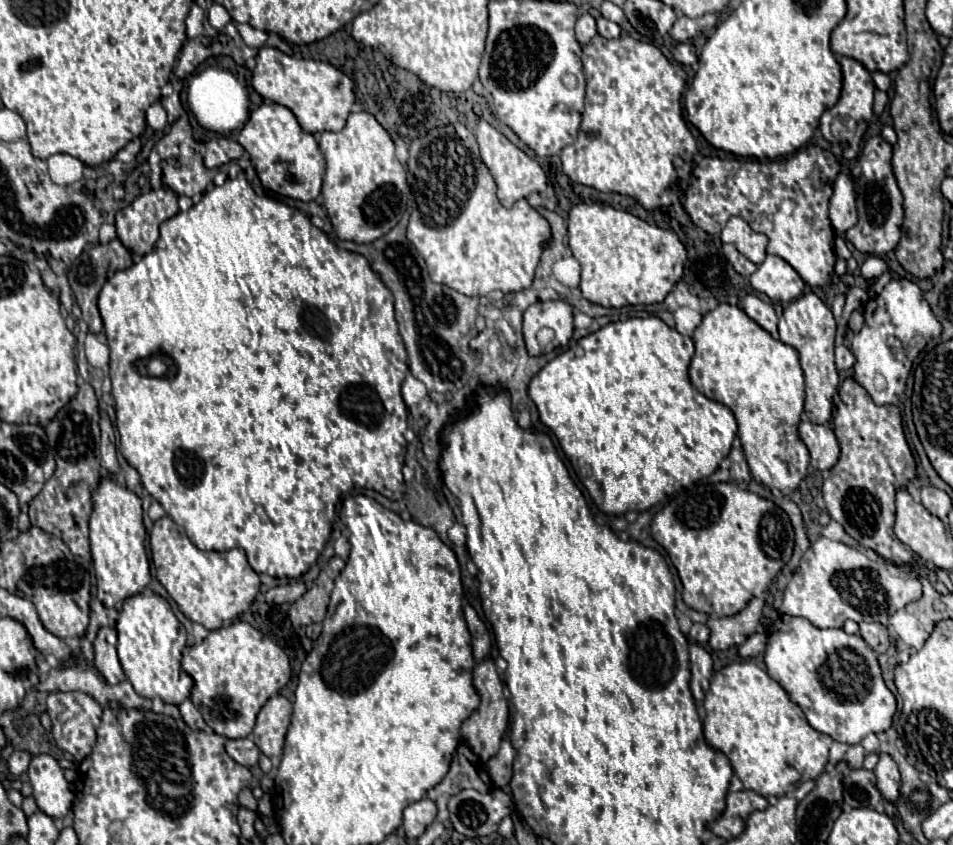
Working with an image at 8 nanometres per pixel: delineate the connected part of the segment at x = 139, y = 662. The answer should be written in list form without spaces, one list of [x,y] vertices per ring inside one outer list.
[[[156,594],[132,596],[124,600],[116,628],[118,656],[134,690],[144,698],[154,700],[158,696],[166,704],[180,706],[190,696],[194,682],[180,668],[182,648],[186,646],[186,628],[178,622],[174,612],[170,610],[170,604]]]

